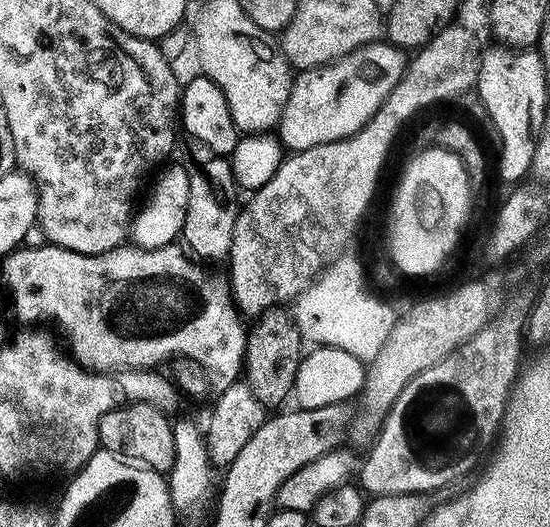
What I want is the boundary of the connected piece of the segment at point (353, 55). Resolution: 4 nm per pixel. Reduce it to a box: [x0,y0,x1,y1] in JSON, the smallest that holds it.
[277,41,408,153]

